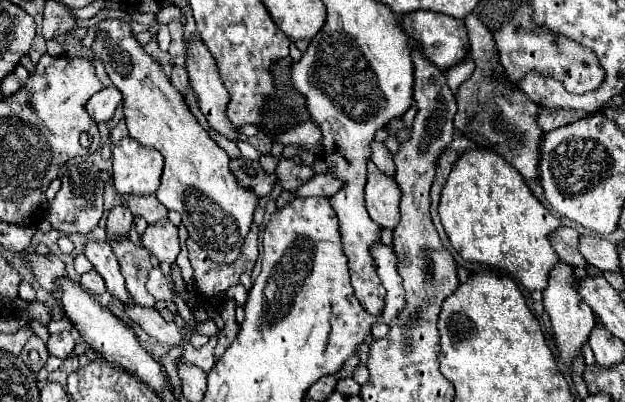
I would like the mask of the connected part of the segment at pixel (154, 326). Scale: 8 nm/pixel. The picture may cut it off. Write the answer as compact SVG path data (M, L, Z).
M130 298L130 306L124 306L124 312L128 314L128 318L130 318L132 322L136 322L138 326L142 326L148 336L156 338L158 342L166 344L168 348L172 348L172 346L182 346L182 338L180 338L180 332L178 332L176 324L174 324L174 322L168 324L156 308L138 306L138 304L132 302L132 298Z

